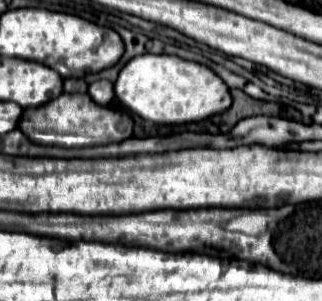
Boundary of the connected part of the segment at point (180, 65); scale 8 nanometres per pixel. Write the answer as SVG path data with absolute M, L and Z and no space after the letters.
M145 53L131 59L119 73L115 83L117 99L137 113L139 117L153 123L191 123L223 113L231 107L231 93L225 81L209 67L195 61L185 61L175 55L153 55Z

